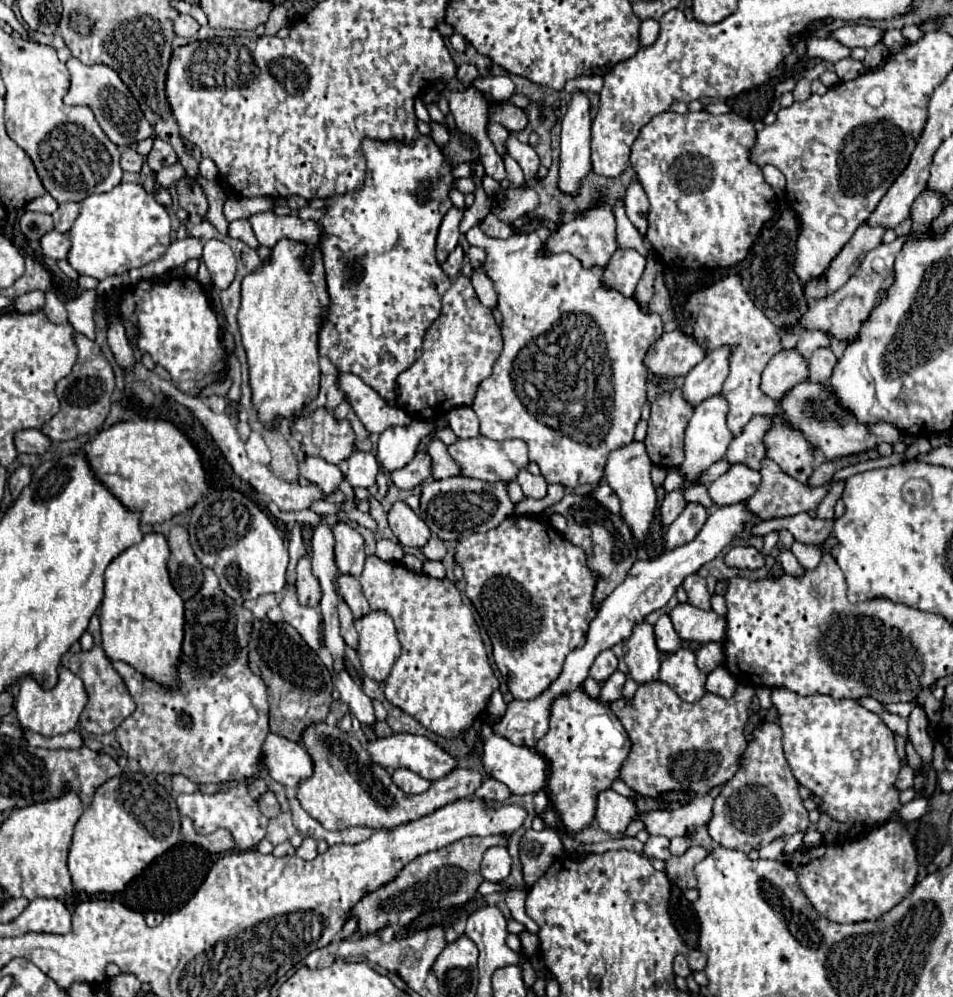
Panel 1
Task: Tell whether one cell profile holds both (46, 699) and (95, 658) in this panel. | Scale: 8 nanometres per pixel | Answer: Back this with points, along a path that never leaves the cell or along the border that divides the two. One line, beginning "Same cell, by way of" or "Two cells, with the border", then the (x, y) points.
Two cells, with the border (60, 665), (63, 665), (71, 670), (73, 674), (79, 676), (80, 681), (83, 681), (84, 689), (87, 691), (88, 700), (80, 715), (79, 728)

